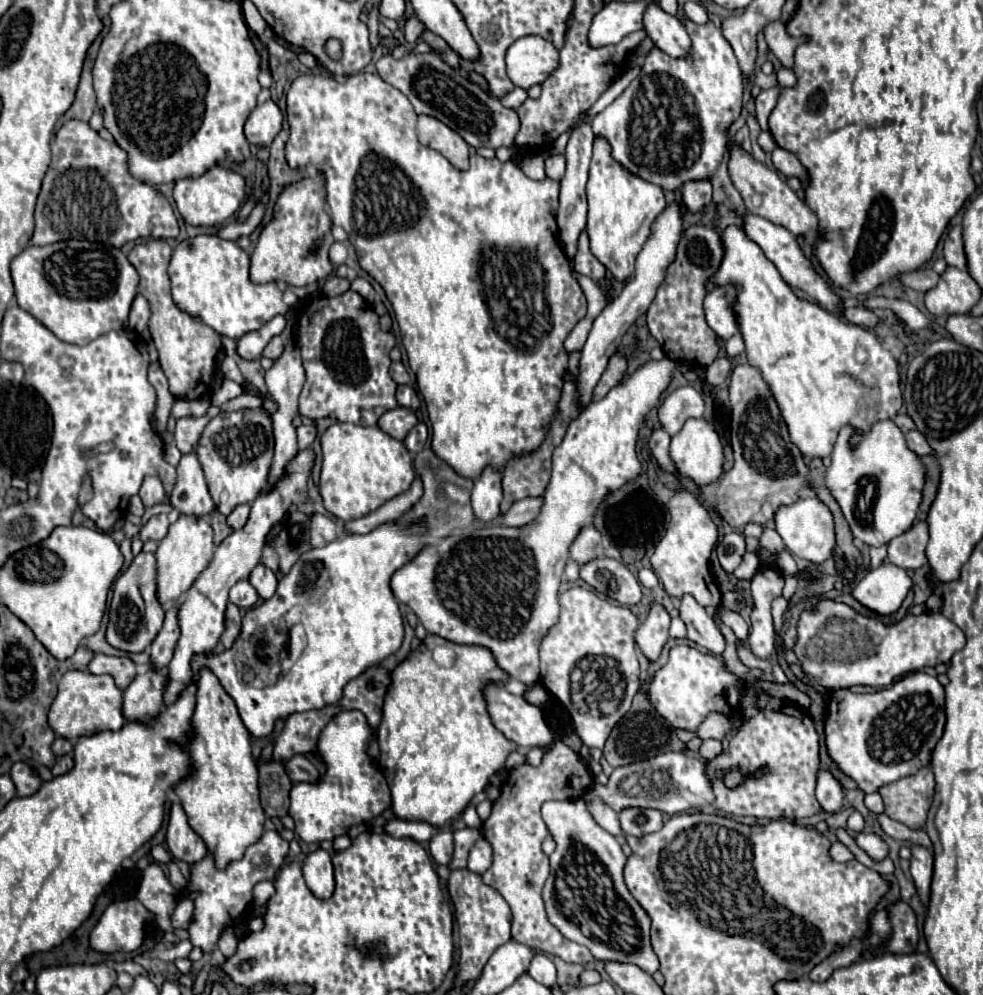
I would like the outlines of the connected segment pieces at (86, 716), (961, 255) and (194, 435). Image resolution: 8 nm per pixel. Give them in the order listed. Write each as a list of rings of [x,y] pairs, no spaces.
[[[68,671],[58,683],[58,695],[50,707],[48,723],[56,735],[66,739],[76,739],[80,735],[96,735],[100,731],[118,731],[124,725],[122,715],[122,691],[116,687],[112,675],[92,675],[90,671]]]
[[[952,227],[944,241],[944,259],[948,265],[966,271],[966,253],[964,253],[964,241],[962,241],[962,227]]]
[[[206,398],[206,401],[210,403],[210,409],[208,409],[206,415],[196,417],[196,419],[192,419],[192,417],[178,419],[178,423],[176,423],[174,437],[176,437],[176,447],[180,449],[182,455],[192,453],[192,449],[196,447],[196,443],[198,443],[198,439],[200,439],[200,433],[202,433],[202,429],[206,427],[206,423],[208,423],[214,415],[220,413],[220,409],[212,404],[211,398]]]

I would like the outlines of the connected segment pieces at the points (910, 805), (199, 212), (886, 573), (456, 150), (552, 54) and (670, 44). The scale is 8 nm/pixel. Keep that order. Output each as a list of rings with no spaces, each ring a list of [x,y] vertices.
[[[926,765],[918,773],[882,785],[878,793],[884,799],[884,813],[910,829],[922,829],[934,797],[934,773]]]
[[[212,165],[204,175],[200,177],[186,177],[178,179],[174,185],[174,201],[182,215],[182,219],[190,225],[204,225],[214,227],[230,219],[246,201],[246,179],[224,167],[224,165]]]
[[[886,563],[872,569],[854,589],[852,597],[870,611],[888,617],[896,613],[910,591],[912,581],[904,569]]]
[[[420,115],[418,139],[424,147],[442,153],[456,169],[468,169],[468,143],[442,121],[430,115]]]
[[[522,37],[506,53],[506,71],[516,87],[530,89],[544,83],[560,65],[558,49],[542,37]]]
[[[648,5],[648,11],[644,13],[644,29],[648,31],[648,37],[654,41],[654,45],[670,57],[688,57],[692,41],[684,25],[676,17],[664,13],[658,5]]]

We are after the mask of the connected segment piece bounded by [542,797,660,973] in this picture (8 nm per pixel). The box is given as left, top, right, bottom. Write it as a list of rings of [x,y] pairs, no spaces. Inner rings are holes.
[[[564,799],[562,801],[546,801],[542,805],[542,819],[550,831],[550,835],[556,841],[556,851],[550,855],[550,877],[544,885],[544,903],[546,913],[552,925],[560,929],[564,937],[570,941],[576,941],[592,951],[592,955],[600,961],[626,961],[636,963],[646,973],[656,973],[660,963],[650,947],[650,919],[646,911],[636,903],[636,899],[630,895],[630,891],[624,885],[622,869],[626,863],[626,855],[616,841],[614,835],[610,835],[606,829],[602,829],[590,815],[584,799]],[[572,851],[590,851],[592,855],[568,855]]]

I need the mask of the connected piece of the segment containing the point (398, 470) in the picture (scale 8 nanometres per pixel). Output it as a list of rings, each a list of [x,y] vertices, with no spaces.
[[[336,423],[328,427],[322,435],[322,453],[320,495],[324,507],[340,521],[354,521],[376,511],[386,501],[408,491],[414,481],[412,459],[404,443],[376,425],[360,427],[354,423]]]

